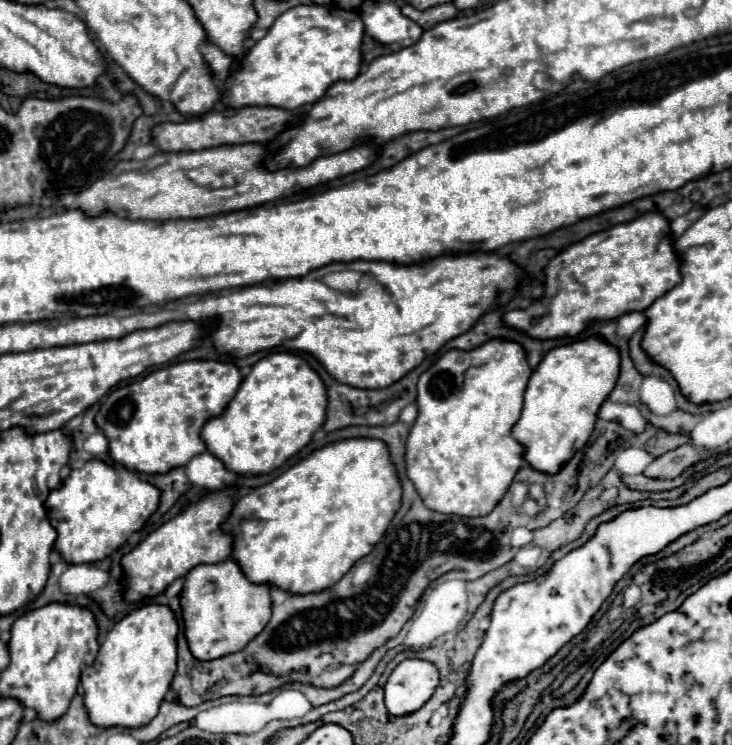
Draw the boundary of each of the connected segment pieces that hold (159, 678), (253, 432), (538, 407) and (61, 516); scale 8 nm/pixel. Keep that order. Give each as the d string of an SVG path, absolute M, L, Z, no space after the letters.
M146 604L124 616L100 646L94 666L82 670L84 706L98 728L140 728L160 708L176 672L178 622L168 606Z
M274 352L252 366L250 374L242 380L236 396L226 406L226 412L204 424L202 440L206 442L208 452L214 452L214 456L226 464L226 470L234 474L268 474L280 468L288 458L292 458L310 442L312 434L322 428L324 416L326 388L320 376L300 356L290 352Z
M592 336L592 338L578 340L578 342L550 350L528 380L522 416L512 428L514 440L518 440L524 448L526 462L532 468L538 468L538 472L550 472L550 474L558 472L562 468L560 464L568 462L590 438L596 418L598 418L596 414L602 402L614 390L614 380L618 380L618 350L600 338Z
M90 460L82 468L70 472L62 486L46 498L50 524L56 530L54 550L68 564L92 564L104 560L118 550L130 534L140 530L144 522L156 512L160 490L140 480L126 468L116 468L100 460Z

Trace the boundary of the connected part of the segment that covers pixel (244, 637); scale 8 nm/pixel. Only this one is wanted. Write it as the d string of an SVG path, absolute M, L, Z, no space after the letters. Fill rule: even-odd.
M234 560L192 568L180 592L180 606L188 648L192 656L202 662L240 652L258 632L262 632L272 614L270 588L266 584L252 584Z

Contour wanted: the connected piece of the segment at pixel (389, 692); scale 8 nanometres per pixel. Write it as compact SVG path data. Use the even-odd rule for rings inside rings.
M402 660L384 684L384 702L392 716L420 710L438 686L438 670L428 660Z

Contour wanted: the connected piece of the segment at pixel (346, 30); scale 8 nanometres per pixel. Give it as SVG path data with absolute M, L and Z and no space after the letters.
M336 4L290 8L276 18L268 34L242 56L242 68L236 68L224 84L228 90L222 102L228 108L258 105L286 110L314 104L334 82L358 76L362 64L362 36L364 24L358 12L346 12Z

